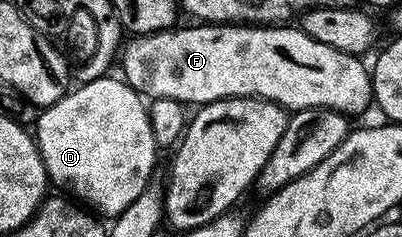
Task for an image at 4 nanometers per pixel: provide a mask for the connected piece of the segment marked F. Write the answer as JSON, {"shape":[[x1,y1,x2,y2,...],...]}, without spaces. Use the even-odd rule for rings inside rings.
{"shape":[[190,25,194,27,182,27,177,29,167,29,165,31,153,31,151,35,135,34,130,44,127,42,120,51,120,63,122,59,122,71,125,82,129,83,139,95,149,97,150,99,159,99,160,97,168,97,175,99,183,105,201,105,203,103,211,103,217,99,240,99,243,97,257,97,266,99,269,103,279,103,281,107,285,107,287,112,309,111,311,109,325,109,327,111,340,111,347,117,358,115,366,106,372,103,372,75,362,64,363,60,357,55,349,55,340,49,332,49,332,45,324,45,320,41,316,41,312,37,308,37,308,33,299,29,294,25]]}

